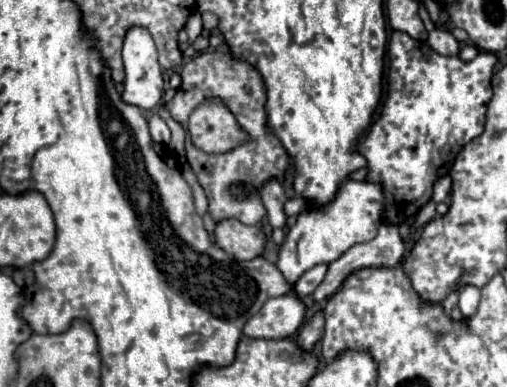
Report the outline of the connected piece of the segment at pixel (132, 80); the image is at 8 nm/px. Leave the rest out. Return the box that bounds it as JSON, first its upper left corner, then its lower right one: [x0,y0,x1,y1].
[121,27,163,109]

